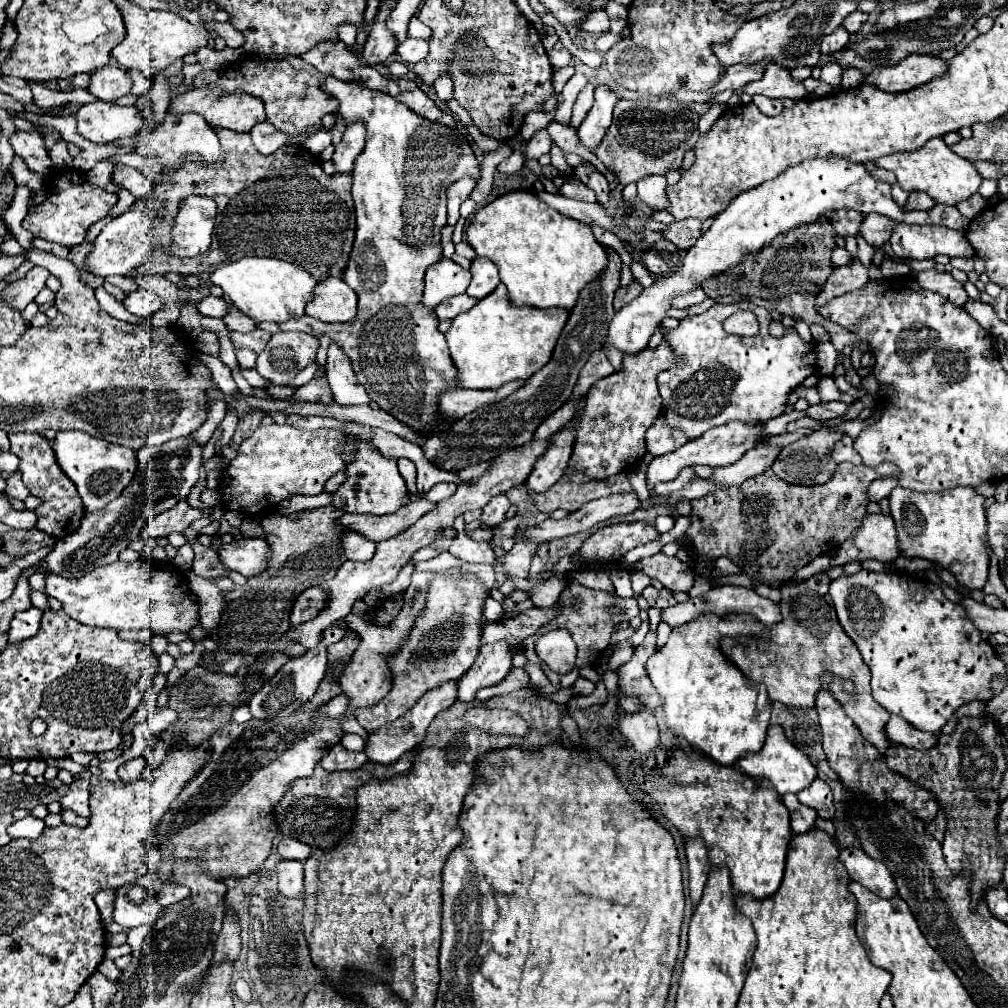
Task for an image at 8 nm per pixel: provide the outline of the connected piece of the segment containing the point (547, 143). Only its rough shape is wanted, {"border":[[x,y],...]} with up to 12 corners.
{"border":[[541,129],[529,139],[523,159],[549,153],[551,137]]}

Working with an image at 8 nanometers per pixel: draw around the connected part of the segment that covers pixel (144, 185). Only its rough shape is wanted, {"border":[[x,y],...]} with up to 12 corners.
{"border":[[117,163],[113,175],[137,199],[149,199],[151,179]]}

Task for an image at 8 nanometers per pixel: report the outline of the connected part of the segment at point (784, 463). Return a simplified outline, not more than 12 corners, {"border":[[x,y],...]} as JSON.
{"border":[[817,429],[781,449],[779,479],[821,485],[837,463],[839,429]]}

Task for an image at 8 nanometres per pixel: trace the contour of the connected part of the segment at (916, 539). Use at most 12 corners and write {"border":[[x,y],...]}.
{"border":[[889,495],[901,557],[983,589],[985,497]]}

